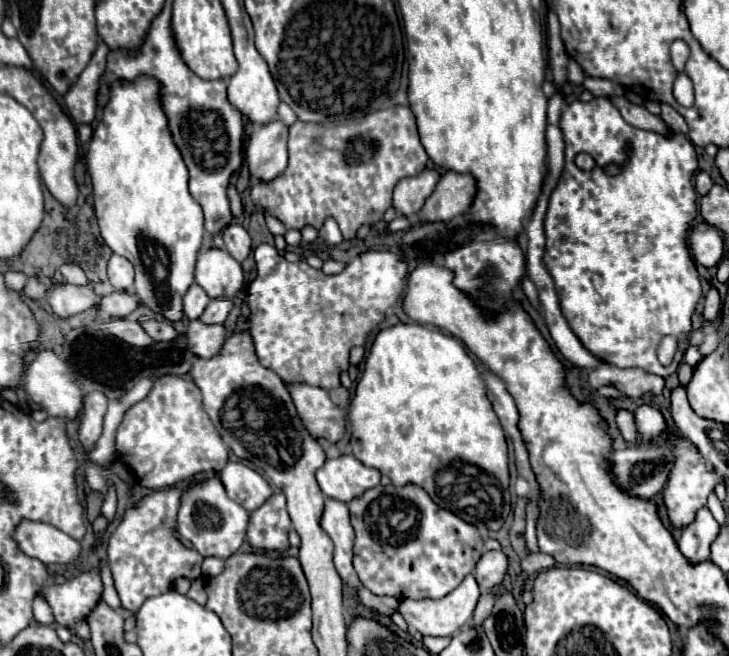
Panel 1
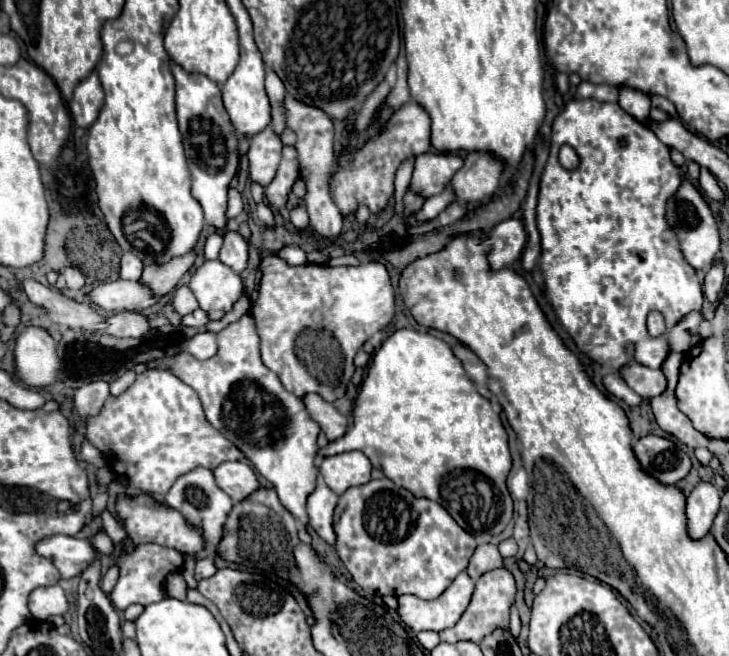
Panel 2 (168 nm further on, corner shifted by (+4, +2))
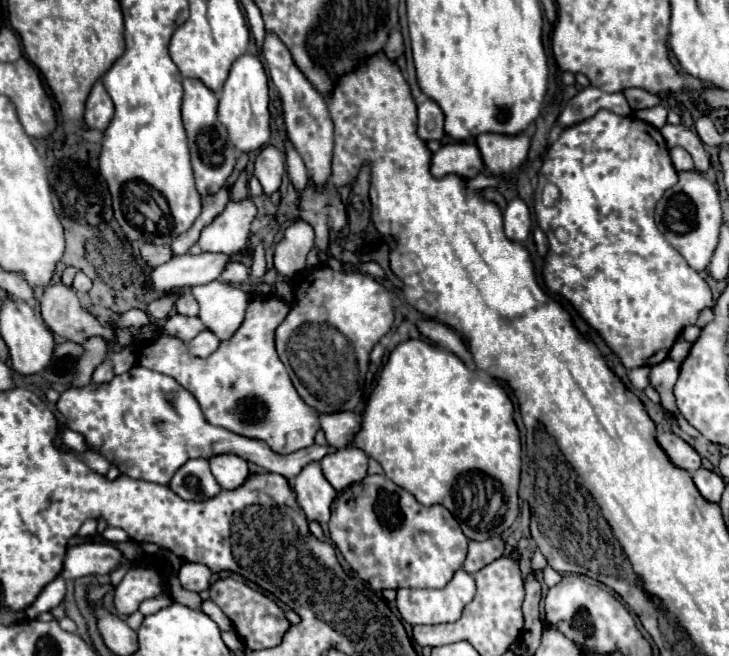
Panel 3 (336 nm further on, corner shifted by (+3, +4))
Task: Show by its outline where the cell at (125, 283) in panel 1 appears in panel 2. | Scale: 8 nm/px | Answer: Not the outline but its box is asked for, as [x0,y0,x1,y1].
[119,252,143,280]

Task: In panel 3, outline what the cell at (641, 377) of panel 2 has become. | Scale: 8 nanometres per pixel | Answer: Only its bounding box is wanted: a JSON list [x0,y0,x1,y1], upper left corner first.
[650,358,700,438]

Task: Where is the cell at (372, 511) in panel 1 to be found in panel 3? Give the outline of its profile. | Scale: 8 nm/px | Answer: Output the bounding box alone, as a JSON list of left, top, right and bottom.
[328,476,468,590]

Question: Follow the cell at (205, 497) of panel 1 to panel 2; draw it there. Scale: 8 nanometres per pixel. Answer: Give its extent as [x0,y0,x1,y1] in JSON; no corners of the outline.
[165,468,233,554]

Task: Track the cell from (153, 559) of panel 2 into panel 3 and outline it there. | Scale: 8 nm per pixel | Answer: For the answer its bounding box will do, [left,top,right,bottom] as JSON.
[114,566,162,614]

